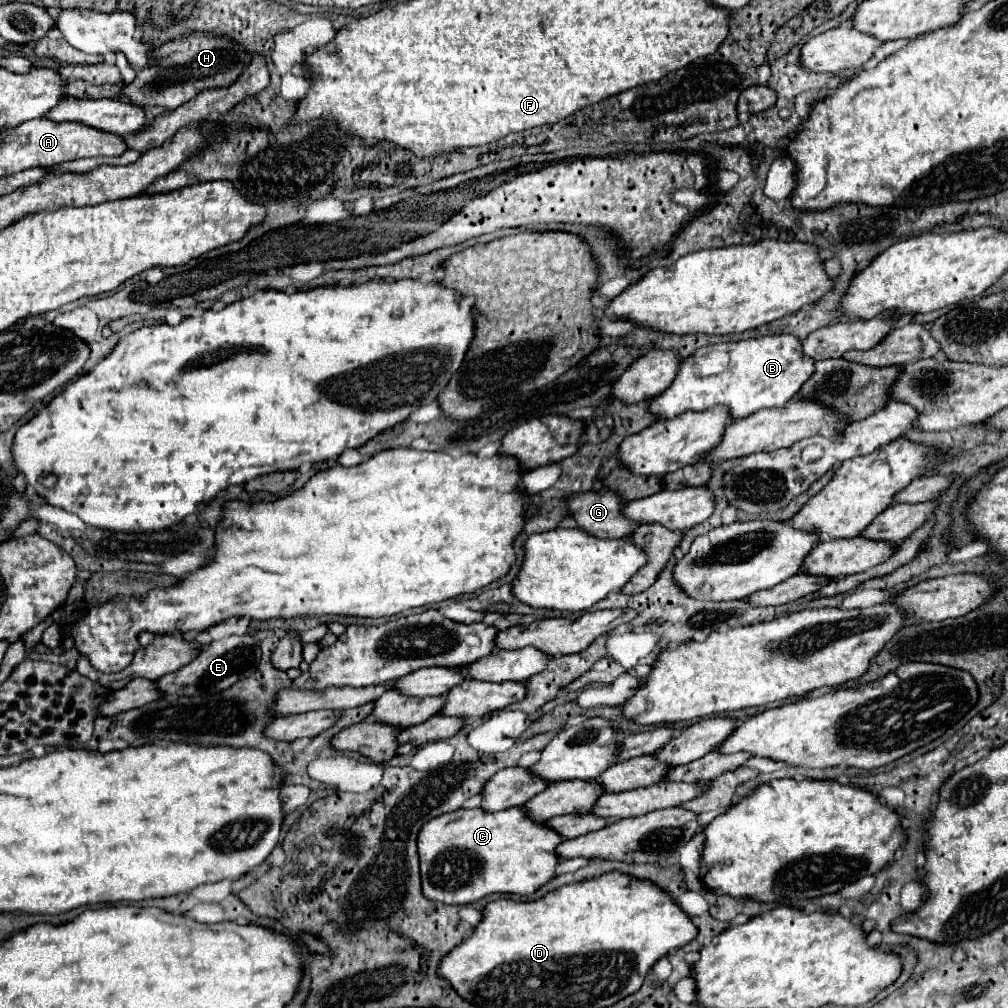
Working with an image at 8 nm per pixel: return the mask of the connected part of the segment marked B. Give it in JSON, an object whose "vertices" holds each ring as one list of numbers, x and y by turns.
{"vertices":[[790,334,762,336,762,338,702,346,692,356,682,358,678,374,672,380,672,384,662,394,648,400,648,412,654,414,658,420,670,420,688,410,702,412,702,410,710,410,714,406,726,406,730,418,738,420,738,418,746,418,762,408,780,408,798,394,800,386,804,384,804,380,808,380,812,376,812,370,814,370,814,360,804,356,800,346,802,346,802,342]]}

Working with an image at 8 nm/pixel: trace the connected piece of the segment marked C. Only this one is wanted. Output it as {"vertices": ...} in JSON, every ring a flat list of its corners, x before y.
{"vertices":[[472,808,436,816,436,820,424,824,416,840,422,892,428,900,454,906,478,902,488,894,534,894,540,886,554,878,554,868,558,864,556,846,560,842,562,838,554,830,532,822,522,808,508,808,504,812,482,812,480,808]]}

